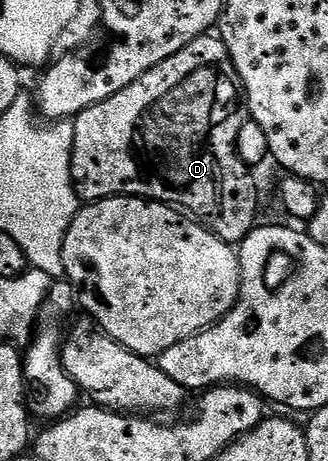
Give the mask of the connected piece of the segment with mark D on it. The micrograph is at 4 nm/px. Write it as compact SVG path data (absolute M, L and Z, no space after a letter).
M217 34L197 36L184 46L184 50L152 66L152 70L132 82L132 86L124 86L120 94L112 94L112 98L85 108L80 115L73 117L74 145L70 169L74 188L86 202L106 200L110 196L140 196L143 200L169 204L185 210L225 244L241 245L243 238L256 227L257 220L254 219L258 216L258 188L250 177L251 169L238 153L238 135L243 119L238 75L228 54L228 46L224 46Z

